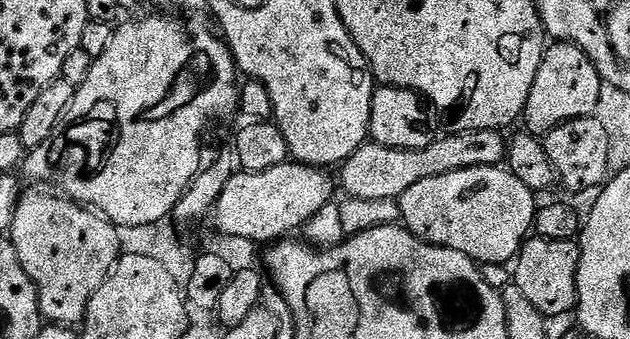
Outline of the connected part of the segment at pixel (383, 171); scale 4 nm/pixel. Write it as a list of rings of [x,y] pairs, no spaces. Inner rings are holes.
[[[474,129],[444,133],[444,136],[433,138],[426,149],[406,149],[405,147],[388,147],[384,143],[369,141],[361,145],[354,154],[344,160],[339,168],[338,187],[349,199],[362,201],[397,201],[418,181],[426,177],[442,177],[471,167],[499,167],[505,162],[508,143],[500,131]]]

